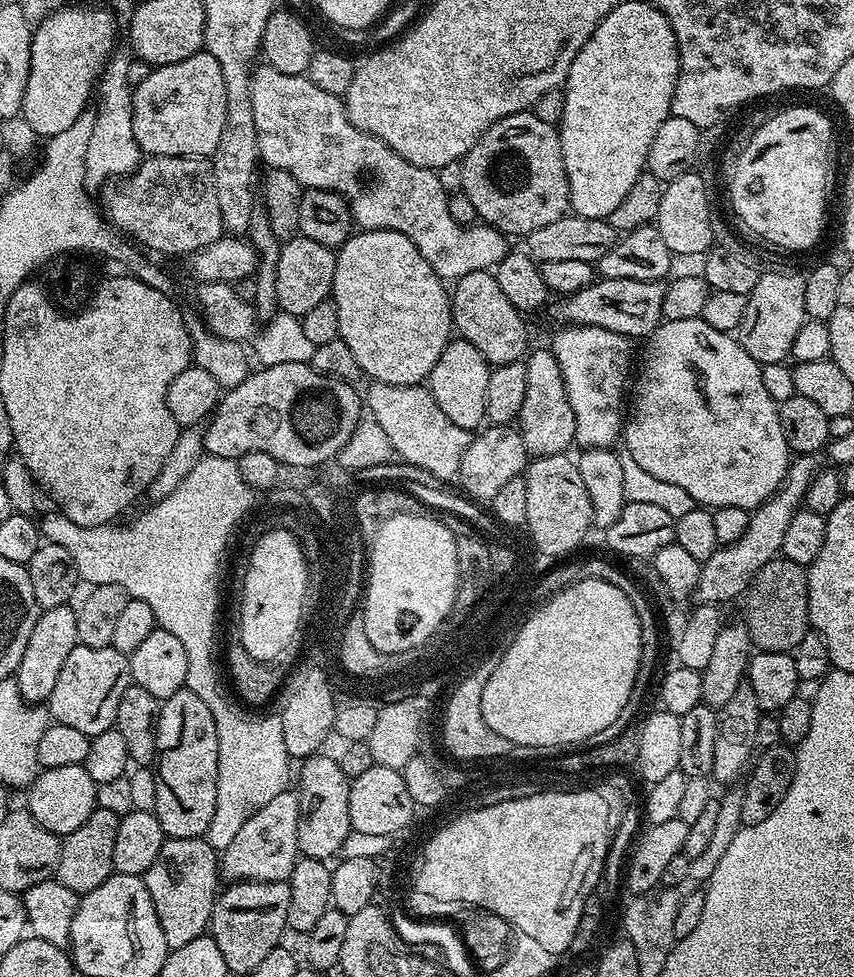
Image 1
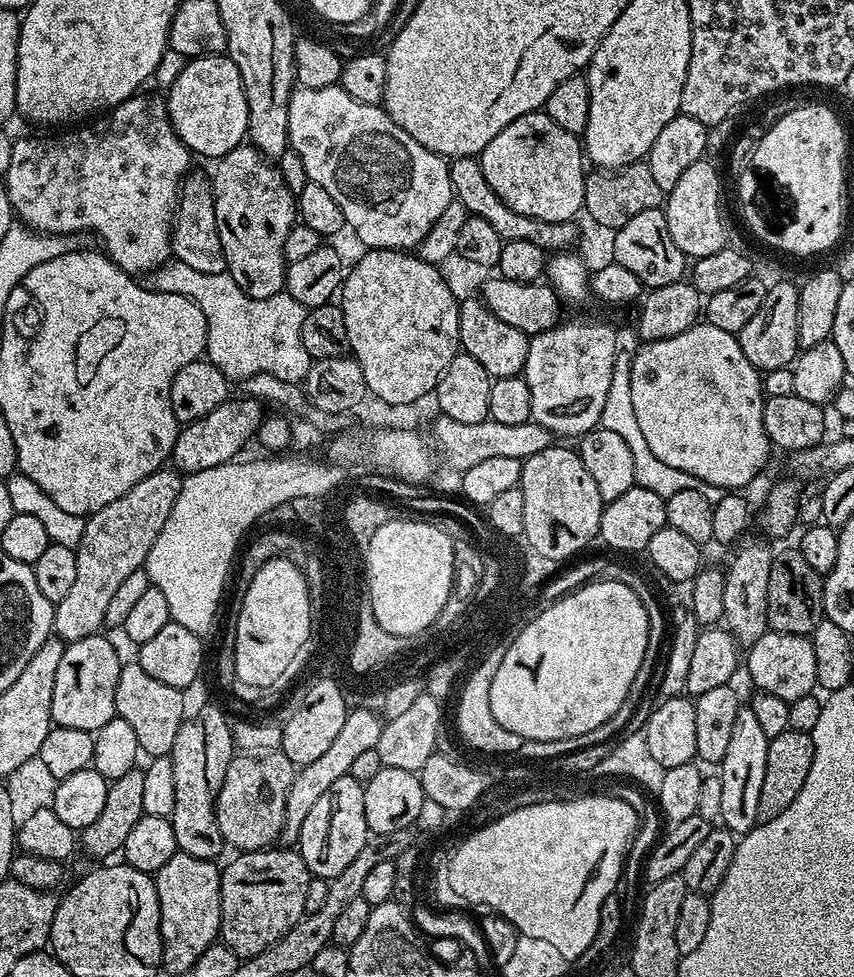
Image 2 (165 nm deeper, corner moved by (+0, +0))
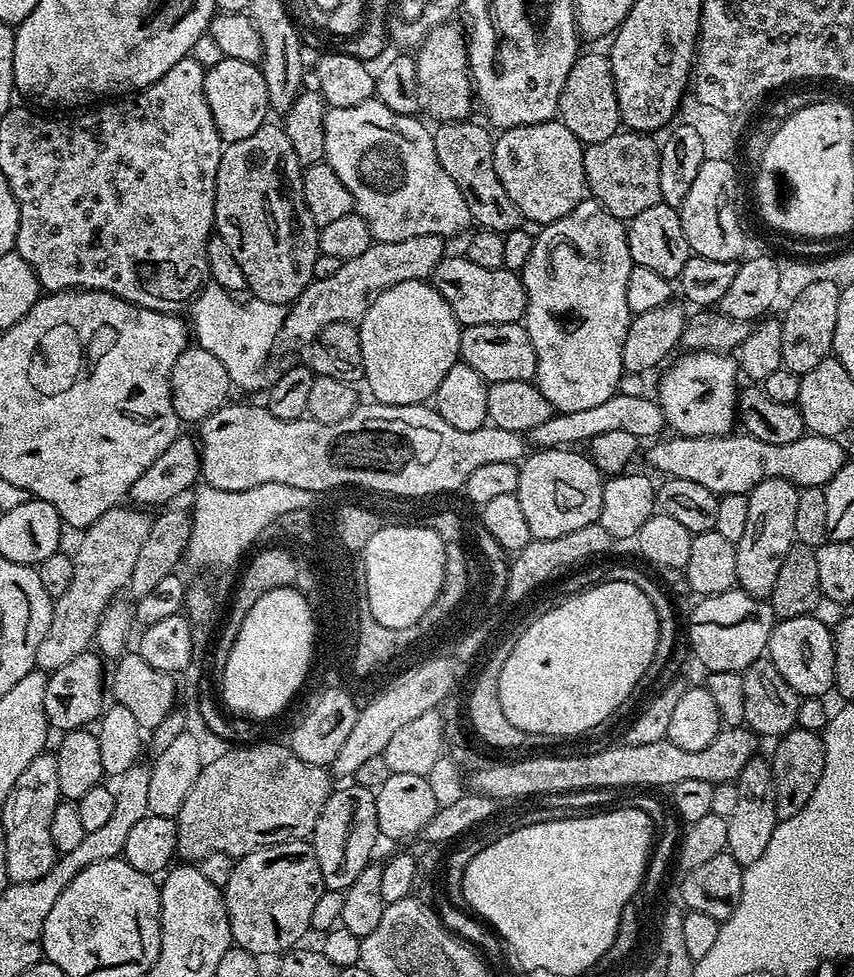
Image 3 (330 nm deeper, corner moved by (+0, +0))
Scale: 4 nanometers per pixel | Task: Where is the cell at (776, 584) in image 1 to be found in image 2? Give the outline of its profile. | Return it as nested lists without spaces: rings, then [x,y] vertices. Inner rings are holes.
[[[799,547],[784,548],[773,555],[766,602],[768,626],[774,632],[811,637],[814,626],[825,619],[824,581],[814,570],[814,566],[809,566],[806,558],[802,558]]]

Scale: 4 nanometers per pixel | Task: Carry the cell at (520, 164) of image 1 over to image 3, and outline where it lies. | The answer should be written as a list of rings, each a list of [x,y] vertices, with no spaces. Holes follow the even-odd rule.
[[[559,119],[538,122],[530,126],[518,126],[517,128],[505,128],[495,137],[492,149],[494,150],[494,170],[498,174],[498,182],[510,194],[510,202],[518,206],[518,210],[524,215],[525,221],[533,220],[536,226],[552,224],[558,218],[570,214],[574,206],[578,206],[586,196],[584,182],[584,149],[580,143]]]

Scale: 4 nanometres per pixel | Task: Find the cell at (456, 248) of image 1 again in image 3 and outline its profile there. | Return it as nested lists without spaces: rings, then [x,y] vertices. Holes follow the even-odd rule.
[[[373,98],[366,102],[358,102],[358,106],[328,108],[324,114],[324,133],[326,134],[324,160],[332,167],[334,174],[338,174],[338,178],[342,178],[346,190],[350,190],[354,211],[370,226],[373,241],[402,242],[405,238],[418,238],[418,234],[434,234],[435,236],[451,238],[451,236],[458,235],[459,232],[465,231],[464,233],[467,233],[469,231],[468,224],[471,225],[473,219],[466,206],[466,198],[462,198],[462,190],[458,190],[458,186],[454,186],[454,178],[450,178],[450,174],[446,174],[446,170],[442,170],[442,166],[438,162],[438,154],[434,154],[432,132],[420,121],[420,118],[398,114],[394,110],[390,110],[390,106],[386,106],[381,100]]]

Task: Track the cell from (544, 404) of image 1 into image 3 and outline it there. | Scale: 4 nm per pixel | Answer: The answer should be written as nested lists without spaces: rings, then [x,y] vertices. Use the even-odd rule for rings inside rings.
[[[585,198],[581,200],[578,206],[574,206],[574,210],[570,210],[570,214],[558,218],[552,224],[543,225],[535,233],[535,237],[534,250],[530,250],[530,258],[522,270],[524,289],[528,299],[522,323],[525,330],[530,334],[530,342],[534,346],[534,354],[536,355],[534,383],[537,388],[542,390],[542,394],[546,394],[546,402],[550,402],[556,412],[587,410],[589,406],[599,406],[600,403],[606,402],[606,398],[616,395],[620,378],[625,373],[624,363],[622,362],[622,346],[626,342],[628,327],[634,315],[626,302],[626,282],[630,279],[633,262],[630,258],[628,229],[625,221],[614,218],[614,214],[606,211],[597,200]]]

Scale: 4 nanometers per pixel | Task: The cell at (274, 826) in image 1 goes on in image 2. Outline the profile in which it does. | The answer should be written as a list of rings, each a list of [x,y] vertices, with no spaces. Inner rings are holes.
[[[353,707],[348,713],[342,731],[335,736],[333,744],[328,747],[315,762],[303,765],[292,777],[292,788],[288,791],[288,801],[286,802],[286,814],[284,815],[284,828],[280,832],[280,840],[285,845],[295,845],[295,840],[299,838],[300,831],[304,828],[304,823],[308,820],[308,815],[316,808],[316,803],[323,801],[331,793],[334,782],[338,778],[349,775],[353,761],[365,750],[375,748],[378,738],[382,734],[385,721],[379,711],[371,712],[368,708]]]

